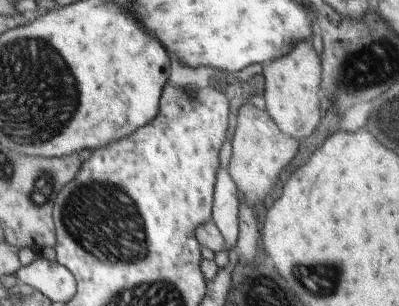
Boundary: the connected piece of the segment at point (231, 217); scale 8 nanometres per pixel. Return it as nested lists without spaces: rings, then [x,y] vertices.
[[[219,166],[215,170],[215,190],[213,190],[213,218],[211,219],[217,230],[224,237],[223,250],[214,253],[214,262],[218,268],[227,266],[227,252],[234,245],[234,238],[238,235],[237,226],[237,208],[239,208],[239,199],[237,199],[237,188],[229,176],[228,170]]]

